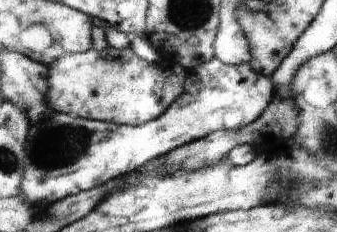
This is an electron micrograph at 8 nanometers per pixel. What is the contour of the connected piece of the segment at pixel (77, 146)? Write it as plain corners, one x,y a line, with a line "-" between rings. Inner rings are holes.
219,60
205,62
205,66
197,66
197,70
189,72
189,82
185,86
185,94
181,94
181,102
173,102
169,110
161,114
157,120
146,121
138,124
113,124
113,122
93,122
74,115
65,113
49,113
44,118
45,122
31,124
28,136
29,158
25,161
25,176
19,196
33,202
33,205
48,207
51,203
63,200
65,197
87,191
104,185
113,179
125,178
141,170
148,162
172,152
175,148
207,137
208,134
219,128
243,128
251,125
253,121
263,114
275,94
275,80
269,75
256,74
252,66
239,64
239,66
225,66

